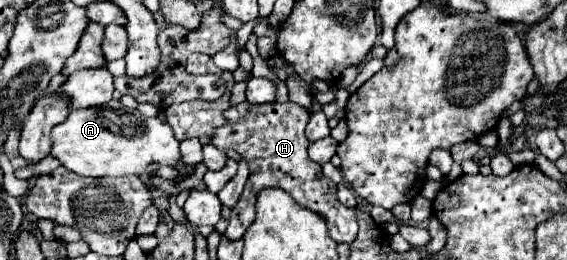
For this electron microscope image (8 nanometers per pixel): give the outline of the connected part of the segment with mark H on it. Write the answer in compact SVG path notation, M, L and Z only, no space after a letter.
M241 102L237 106L231 106L225 112L227 124L217 128L217 136L213 138L213 146L225 150L233 148L235 152L241 152L241 156L249 162L249 180L245 184L245 190L239 198L239 202L231 208L229 226L225 230L225 238L239 240L245 234L245 228L253 222L253 200L255 194L261 188L277 186L283 188L293 196L293 200L313 212L319 212L327 220L329 234L335 242L347 242L351 244L357 236L357 220L353 216L353 210L343 206L337 200L337 184L323 176L321 166L307 156L307 144L305 138L305 126L309 120L309 112L293 102L273 102L273 104L249 104Z

